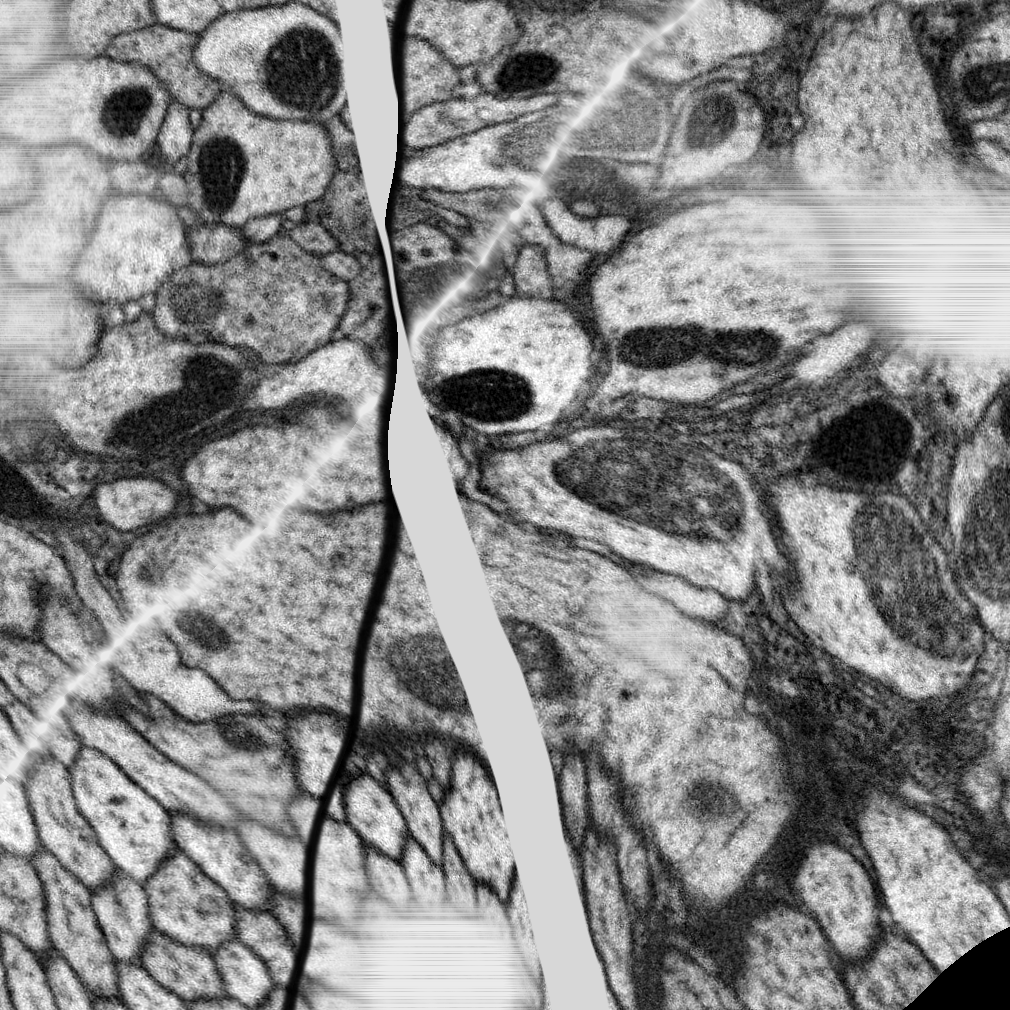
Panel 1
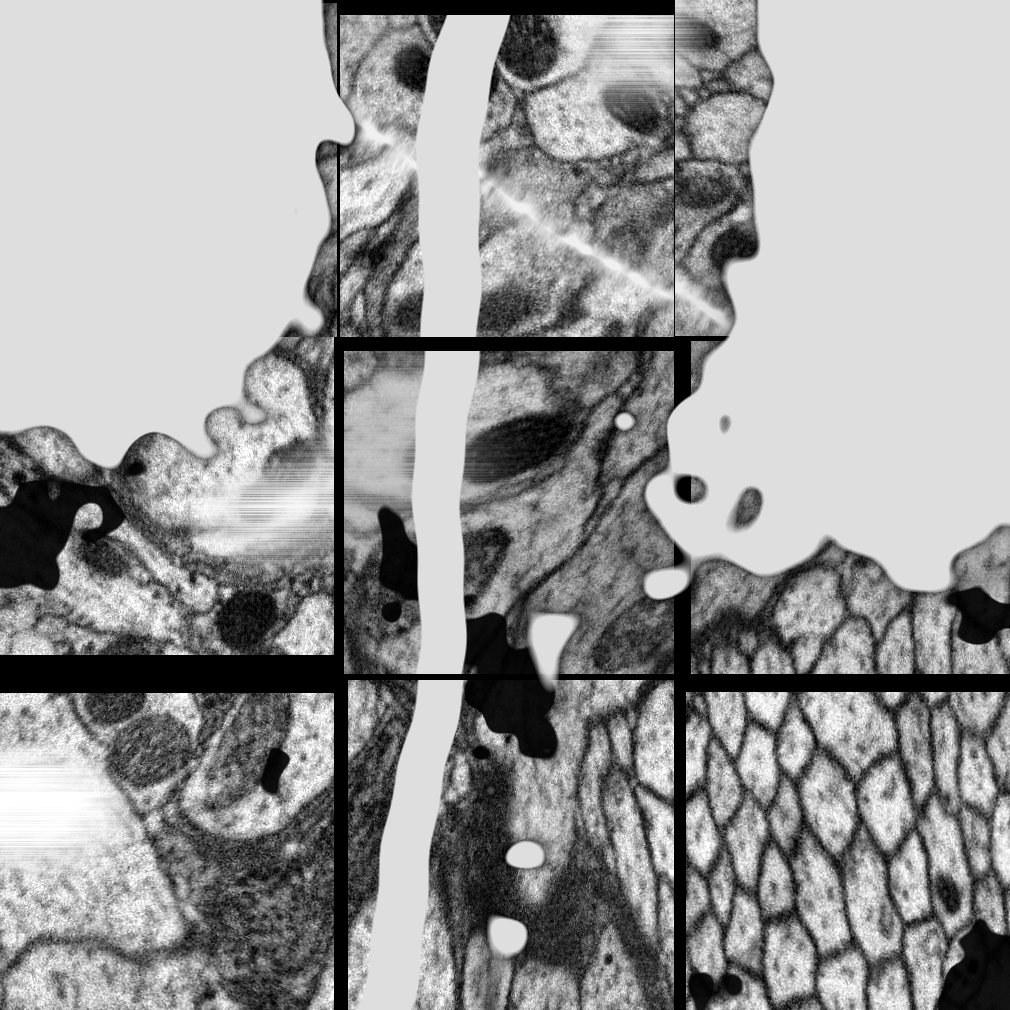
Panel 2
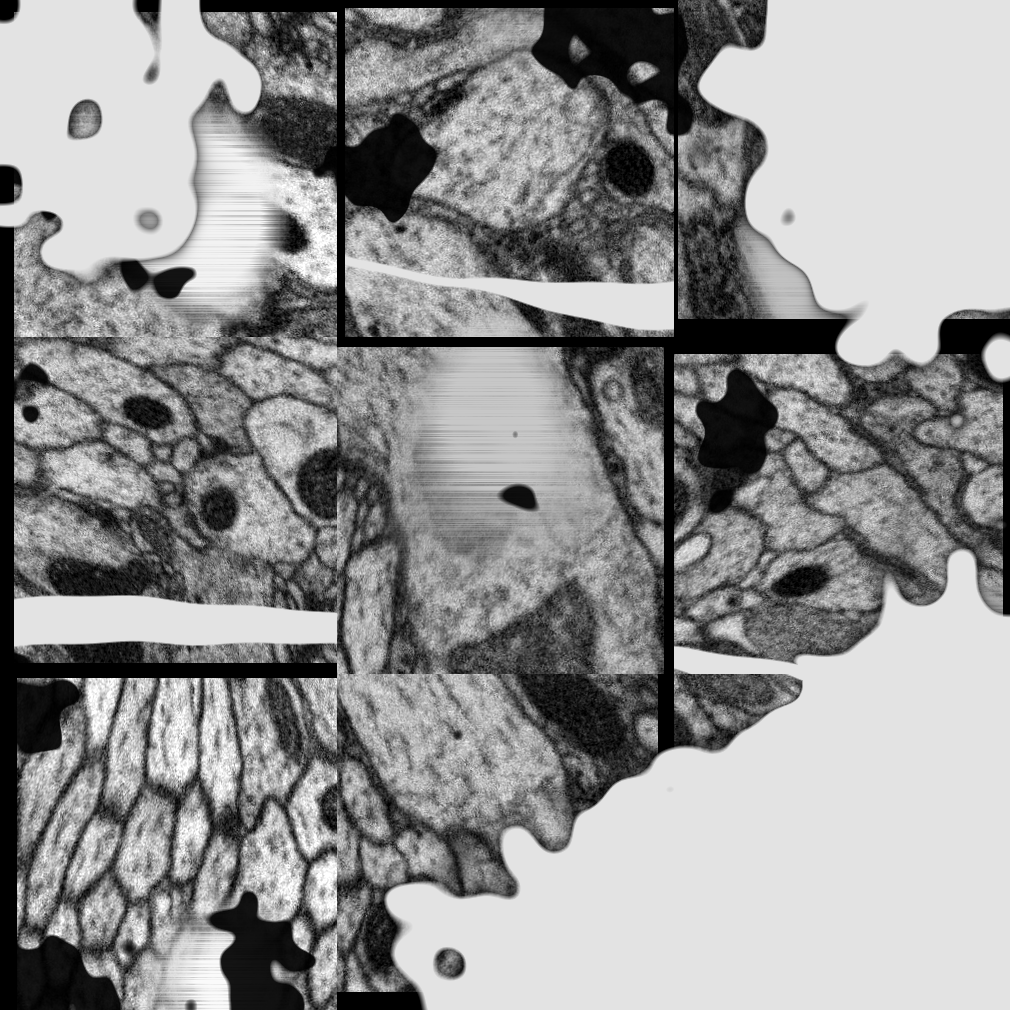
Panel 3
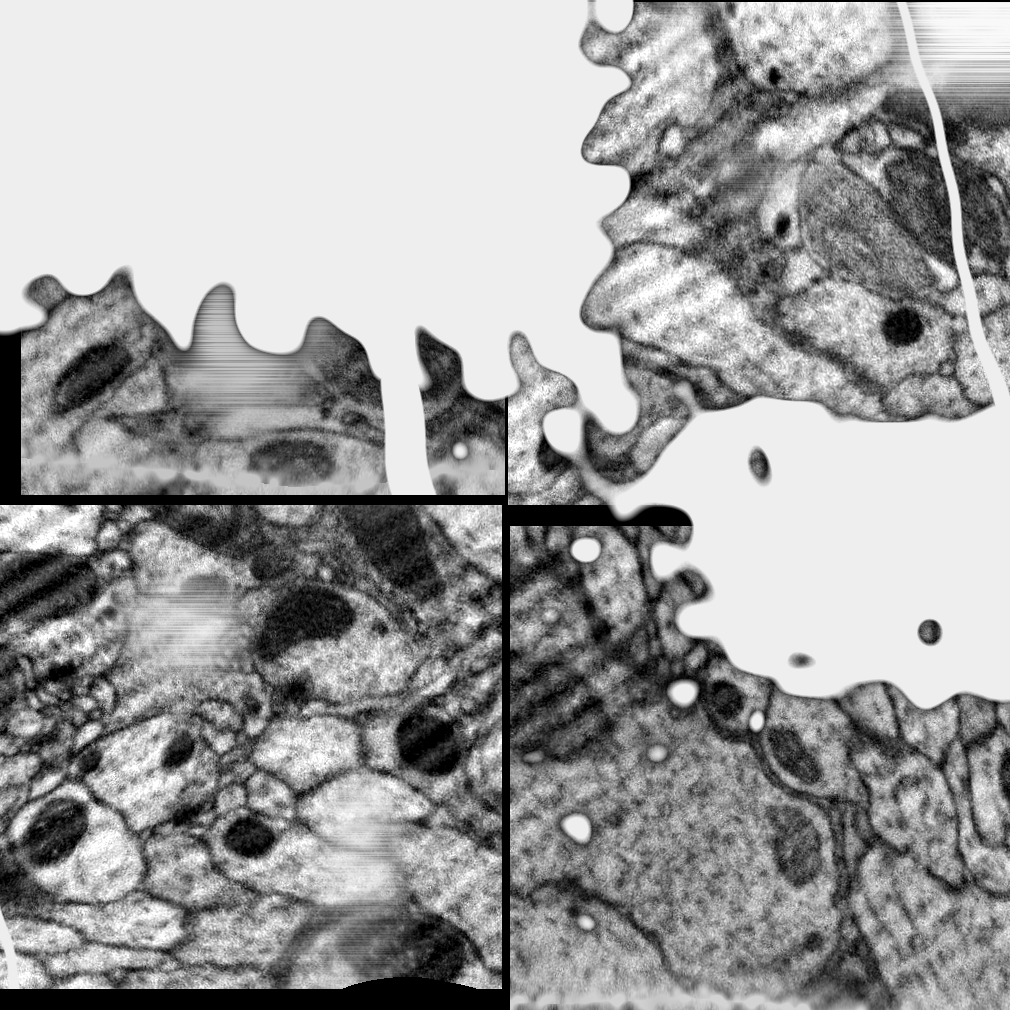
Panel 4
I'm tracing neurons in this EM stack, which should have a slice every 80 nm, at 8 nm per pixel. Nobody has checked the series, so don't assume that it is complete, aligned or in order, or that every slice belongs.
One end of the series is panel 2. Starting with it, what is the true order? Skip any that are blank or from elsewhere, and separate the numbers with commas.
2, 1, 3, 4

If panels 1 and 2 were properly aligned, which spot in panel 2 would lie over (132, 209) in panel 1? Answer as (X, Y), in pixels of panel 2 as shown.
(737, 105)

